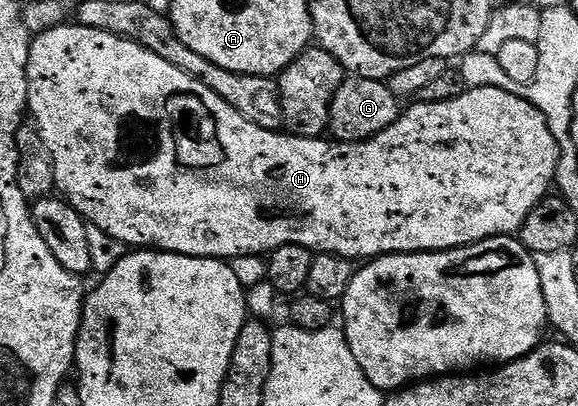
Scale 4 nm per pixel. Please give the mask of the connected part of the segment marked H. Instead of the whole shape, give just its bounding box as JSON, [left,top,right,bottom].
[26,23,560,259]

